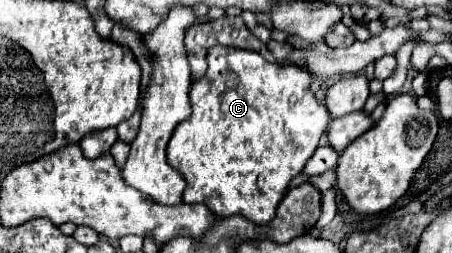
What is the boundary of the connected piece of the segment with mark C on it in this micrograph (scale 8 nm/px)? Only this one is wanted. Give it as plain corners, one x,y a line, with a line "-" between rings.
214,46
214,48
208,50
208,72
206,72
206,76
200,78
190,88
190,102
192,102
192,114
190,114
190,118
182,120
176,126
176,130
174,130
174,134
172,134
170,142
168,142
168,150
166,150
168,164
174,170
178,170
182,174
182,178
186,180
186,190
184,190
184,196
182,196
184,204
206,204
220,218
240,214
240,216
248,218
254,224
266,224
266,222
274,220
278,202
286,194
286,188
288,188
290,180
294,176
298,176
302,172
302,168
306,166
306,162
312,158
314,150
320,144
320,138
326,132
328,122
330,122
330,112
310,92
310,76
304,70
300,70
298,66
272,64
272,62
264,60
258,52
252,52
252,50
242,50
242,48
232,48
232,46

